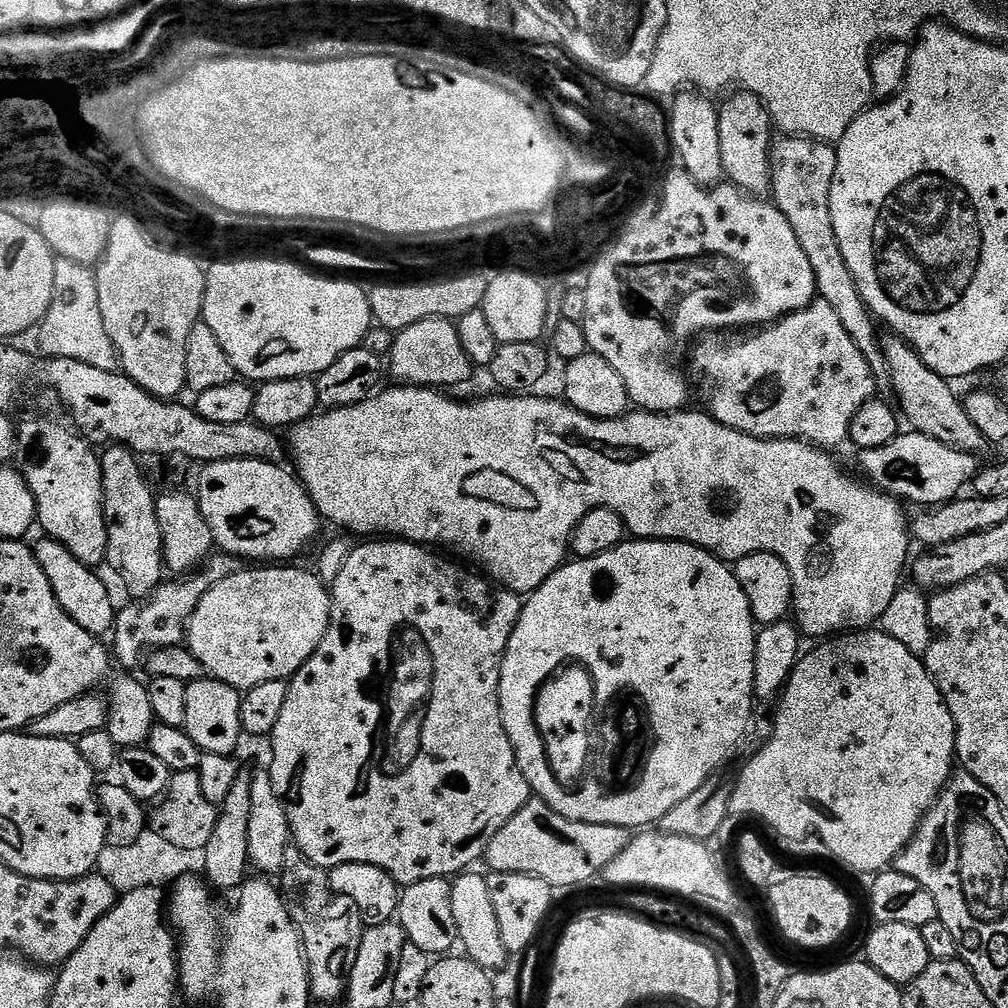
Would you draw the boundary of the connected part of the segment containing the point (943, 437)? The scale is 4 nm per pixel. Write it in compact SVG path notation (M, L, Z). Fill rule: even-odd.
M881 335L878 343L886 358L888 373L892 376L891 391L896 391L896 396L900 399L898 408L903 419L908 419L912 423L909 425L922 435L938 438L938 442L946 442L964 452L980 454L984 447L989 447L990 441L974 426L974 422L970 422L961 397L952 393L953 385L936 372L930 371L920 355L899 336L884 335L888 336Z

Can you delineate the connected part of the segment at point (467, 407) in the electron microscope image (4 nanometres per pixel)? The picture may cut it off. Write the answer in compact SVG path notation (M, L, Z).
M392 387L396 388L389 392L381 391L360 404L321 411L313 415L312 419L297 424L290 432L290 460L292 456L296 463L295 475L308 491L308 497L314 502L316 511L327 523L329 520L348 532L357 532L364 536L360 538L399 538L409 544L435 546L437 549L449 548L450 551L481 564L485 568L483 571L501 589L517 594L532 594L543 589L565 563L564 555L569 555L572 533L576 531L582 518L597 510L607 510L617 512L624 521L625 529L641 540L691 544L728 562L754 552L773 552L775 556L782 558L782 562L786 562L792 575L794 616L796 612L794 623L805 637L836 638L841 634L871 629L875 625L872 623L882 619L884 611L893 607L896 593L901 587L900 575L903 572L905 575L906 565L909 563L910 524L907 519L904 521L904 512L900 509L903 507L892 497L885 496L867 483L855 484L826 453L820 452L824 450L811 443L799 438L751 436L719 424L711 415L703 416L700 412L688 412L689 410L681 410L675 414L632 410L614 420L596 420L593 416L582 414L563 399L547 400L541 394L495 394L496 396L484 402L459 404L448 397L451 395L435 388Z

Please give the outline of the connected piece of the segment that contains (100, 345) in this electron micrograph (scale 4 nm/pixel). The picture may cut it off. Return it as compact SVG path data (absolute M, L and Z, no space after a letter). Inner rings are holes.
M60 262L56 265L54 274L54 294L48 307L48 313L44 315L39 325L40 348L45 357L53 360L77 360L86 366L94 366L98 370L115 372L118 368L116 347L110 342L110 334L106 334L102 322L102 310L98 306L98 286L96 285L96 273L91 267L83 264L69 264Z

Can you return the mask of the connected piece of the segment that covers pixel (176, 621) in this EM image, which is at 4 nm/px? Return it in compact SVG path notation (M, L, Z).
M216 554L211 557L195 574L189 575L187 578L176 578L173 584L169 582L161 583L160 587L147 597L143 602L132 602L129 608L120 608L116 613L116 623L114 625L114 637L116 636L116 652L114 648L114 660L117 665L120 664L121 669L136 670L145 663L145 659L149 653L155 652L157 648L181 647L186 640L186 629L188 619L194 614L194 610L198 606L198 602L204 597L215 584L225 580L227 576L232 575L234 571L233 561L227 555Z

